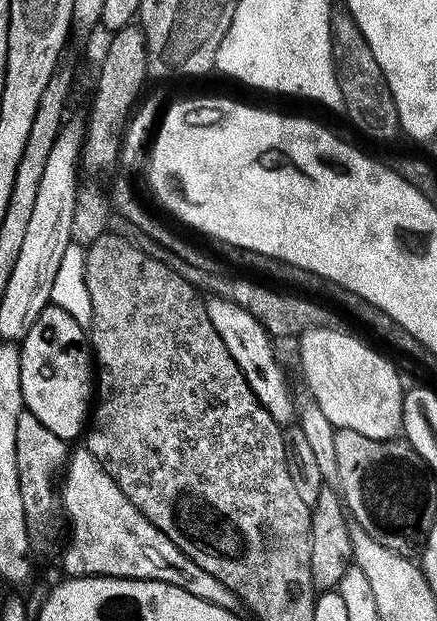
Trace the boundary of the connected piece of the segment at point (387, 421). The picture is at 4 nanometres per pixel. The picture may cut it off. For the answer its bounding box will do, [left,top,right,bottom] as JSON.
[297,328,405,440]

